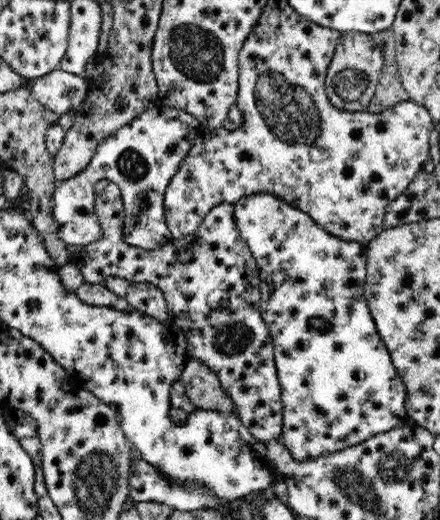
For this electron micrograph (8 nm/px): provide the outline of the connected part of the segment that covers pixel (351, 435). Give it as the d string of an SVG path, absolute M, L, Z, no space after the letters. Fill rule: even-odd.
M254 194L248 198L241 198L234 204L235 222L237 230L240 232L242 239L248 243L250 251L252 251L260 277L264 282L262 287L262 296L260 300L260 310L264 322L268 325L270 336L274 341L274 360L277 368L277 376L280 379L281 398L283 404L282 419L284 419L284 428L282 428L282 439L286 443L286 447L290 448L292 455L296 459L302 460L318 455L342 450L346 446L354 446L362 440L367 440L368 436L378 434L378 432L389 431L395 427L411 425L415 421L407 415L404 408L406 400L406 389L402 379L398 377L396 369L388 352L384 346L382 339L377 335L377 327L369 306L365 299L365 282L367 278L367 247L354 242L345 242L315 224L310 215L304 214L301 210L286 204L279 198L274 198L271 194ZM312 318L324 318L330 322L328 332L314 329L310 325Z

